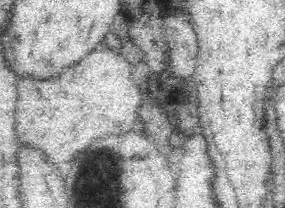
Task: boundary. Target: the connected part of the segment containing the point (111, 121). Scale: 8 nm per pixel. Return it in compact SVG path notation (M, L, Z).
M100 41L86 57L76 61L72 67L60 71L60 75L52 75L48 79L32 79L30 75L20 77L16 83L18 103L16 103L16 135L20 141L42 147L54 163L64 163L78 149L88 145L92 139L108 135L108 133L126 133L132 123L139 125L138 109L142 105L142 91L132 79L130 63L116 51L110 49L106 41Z

